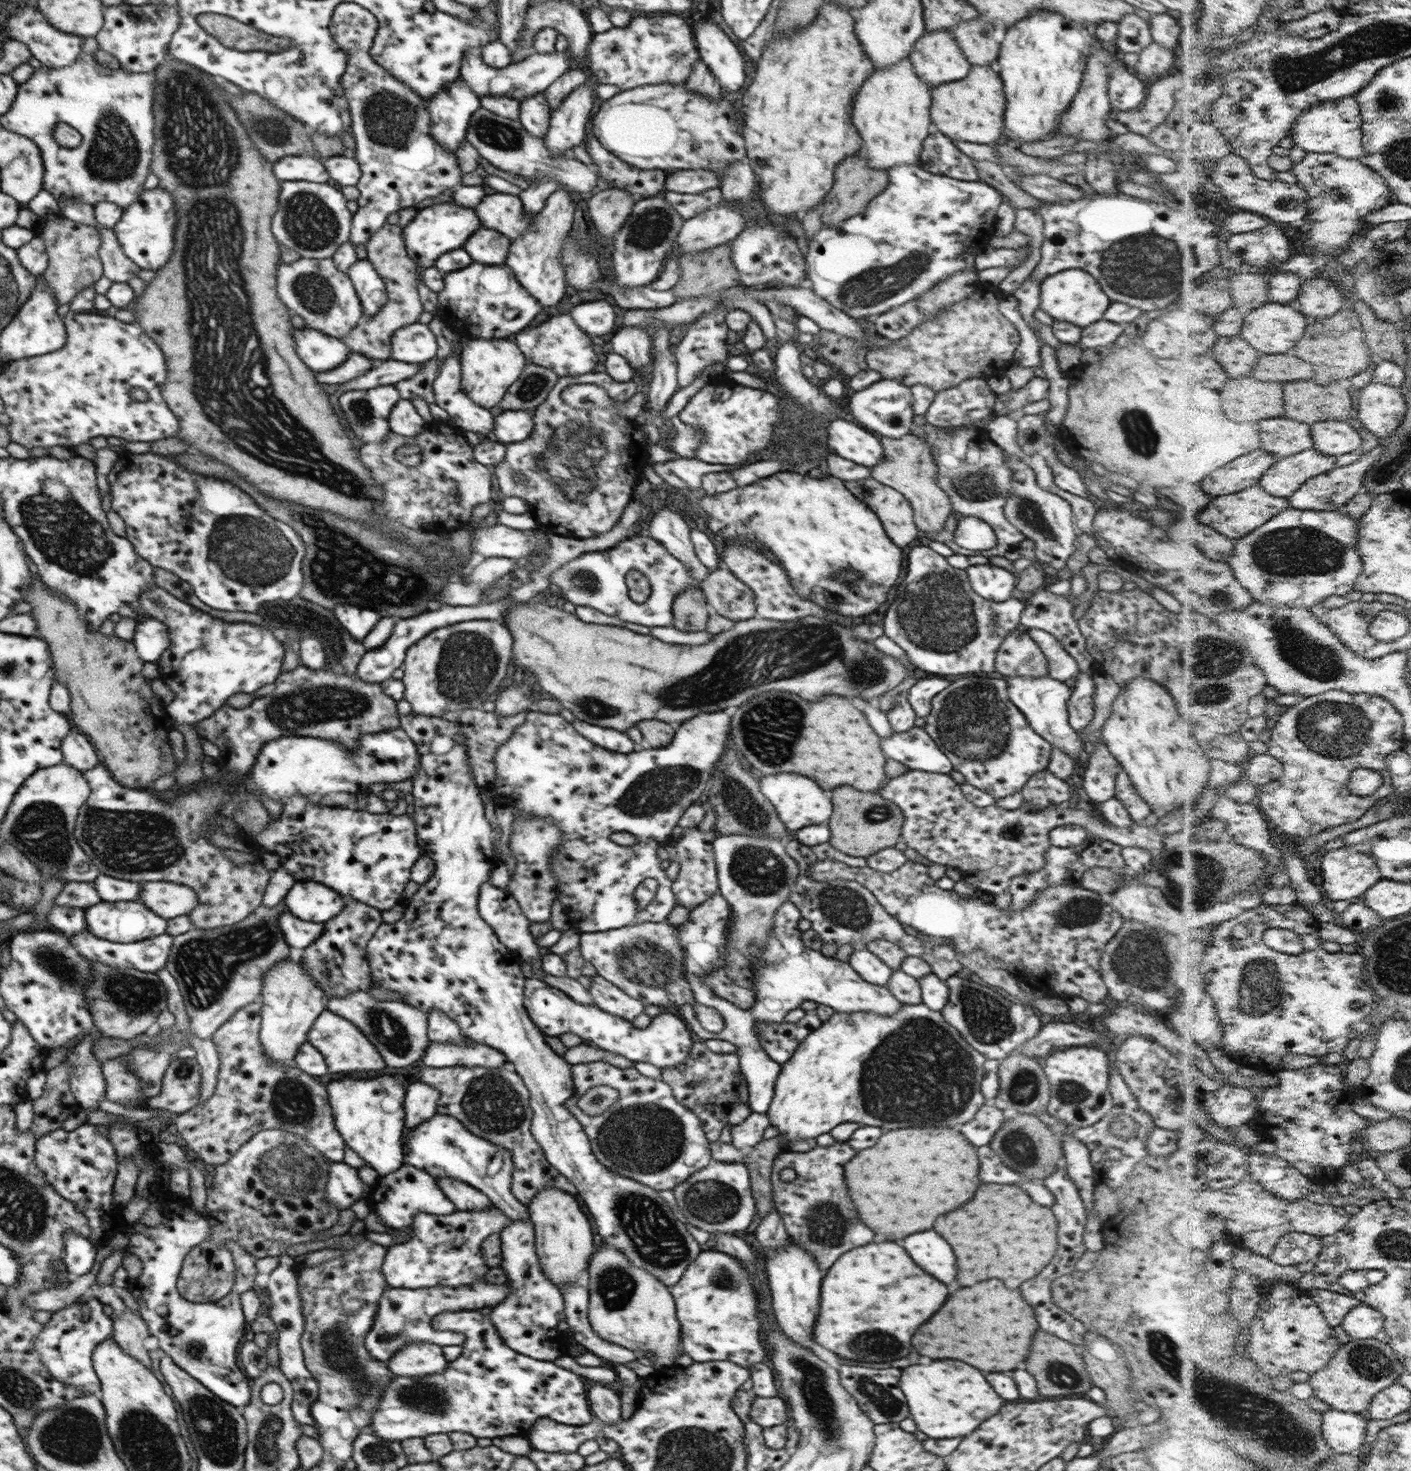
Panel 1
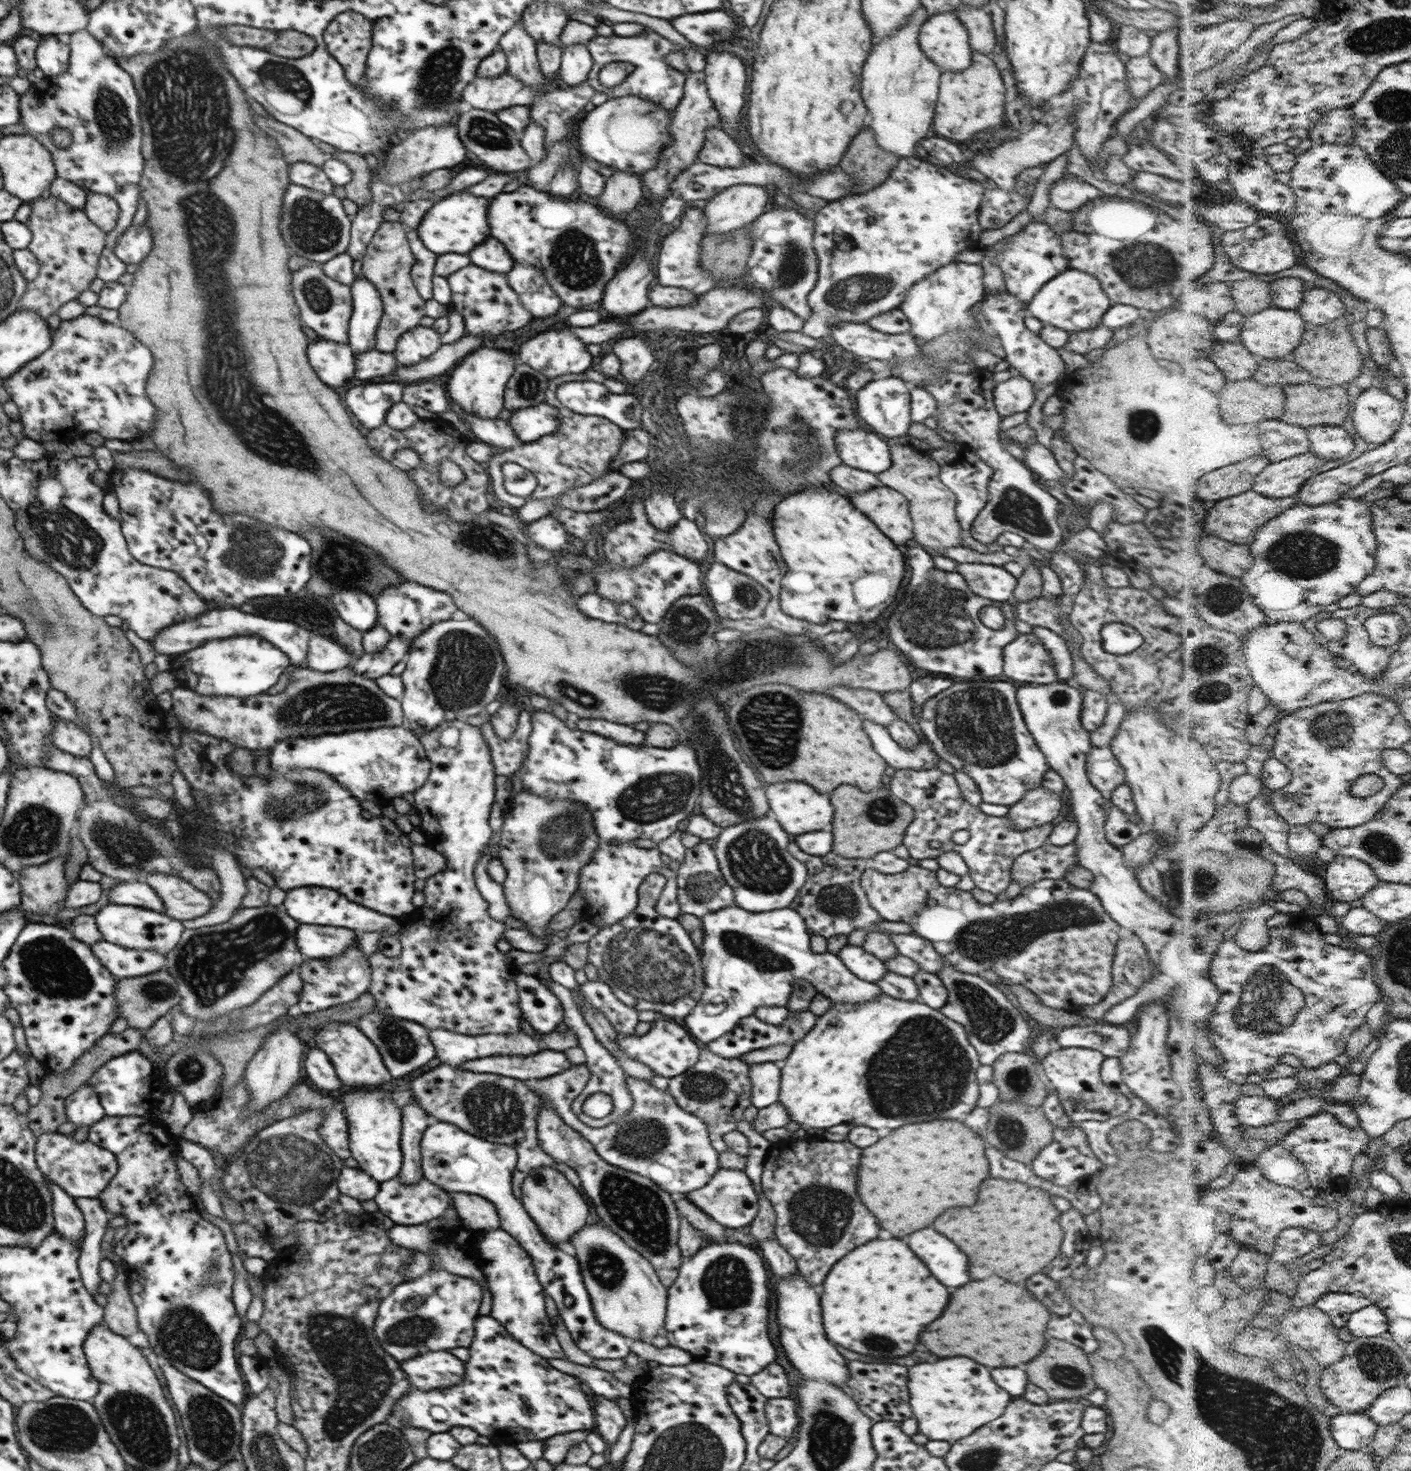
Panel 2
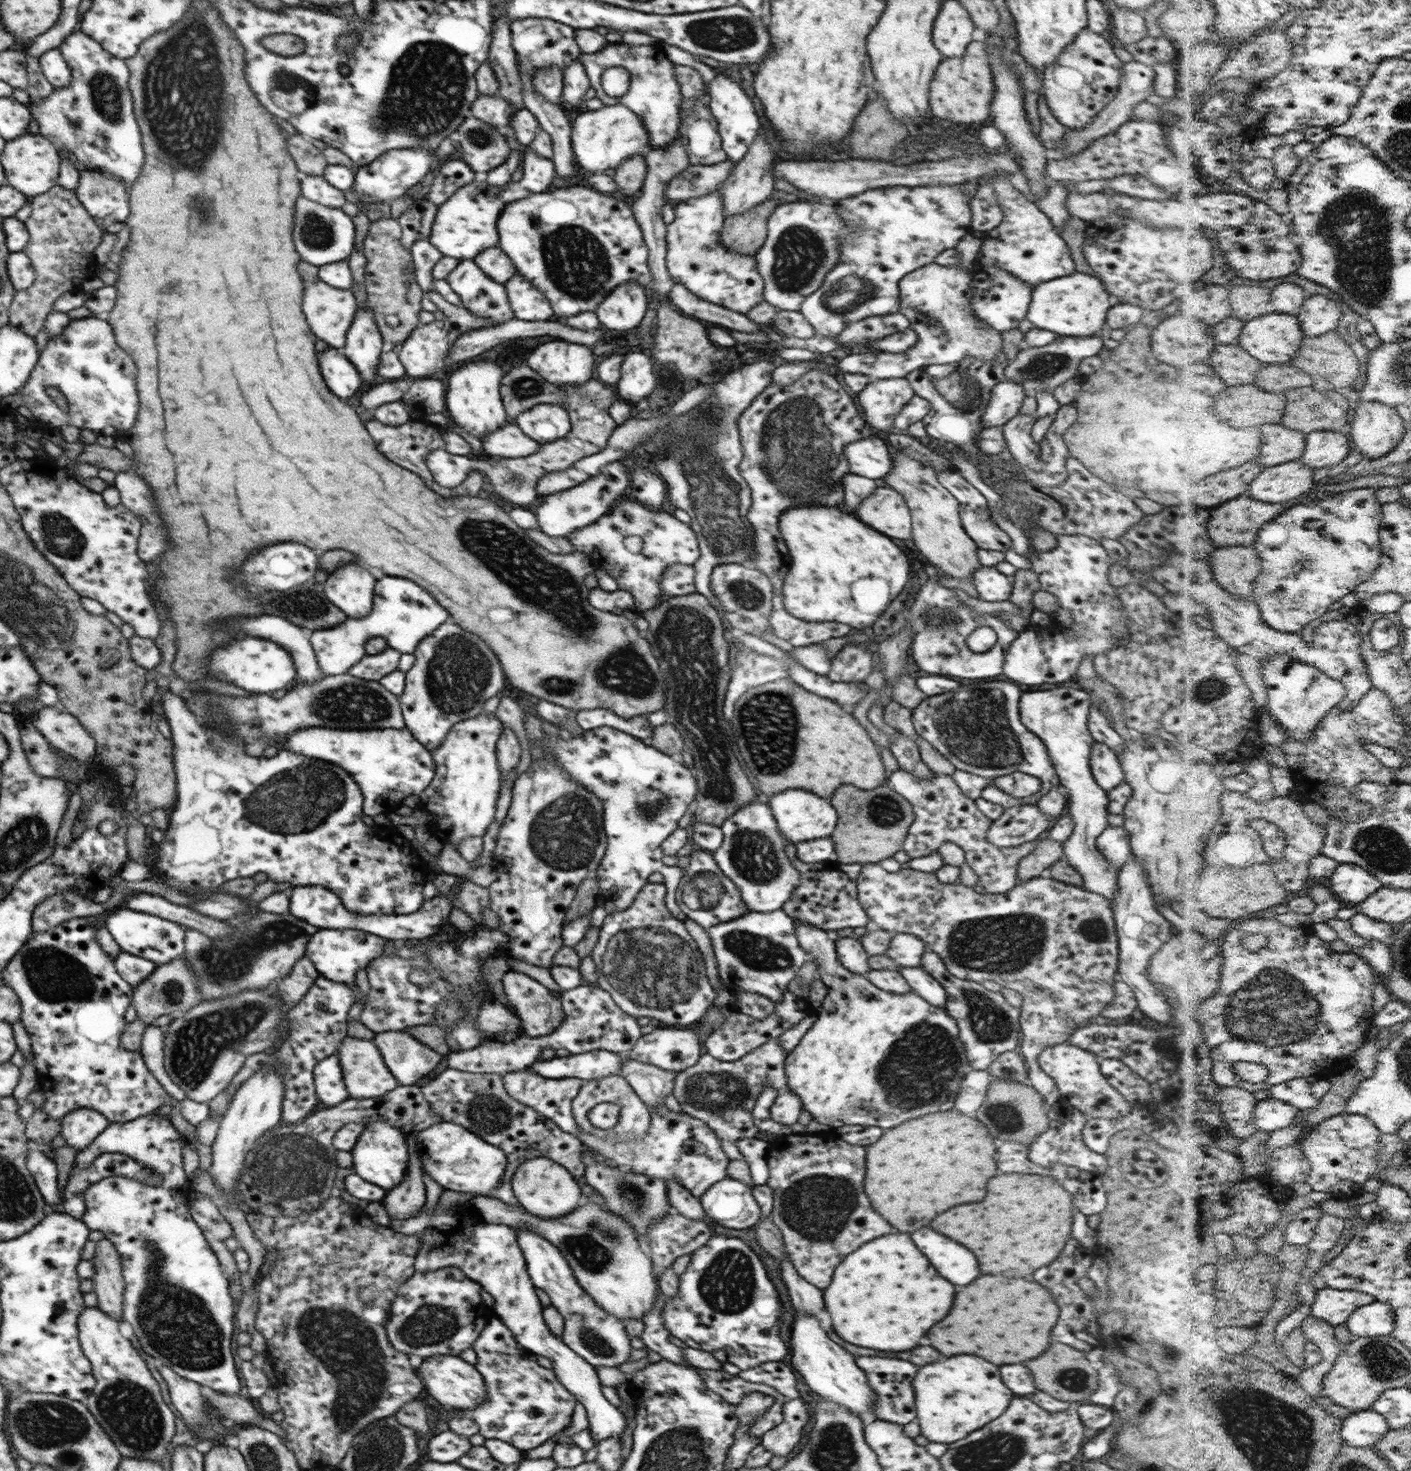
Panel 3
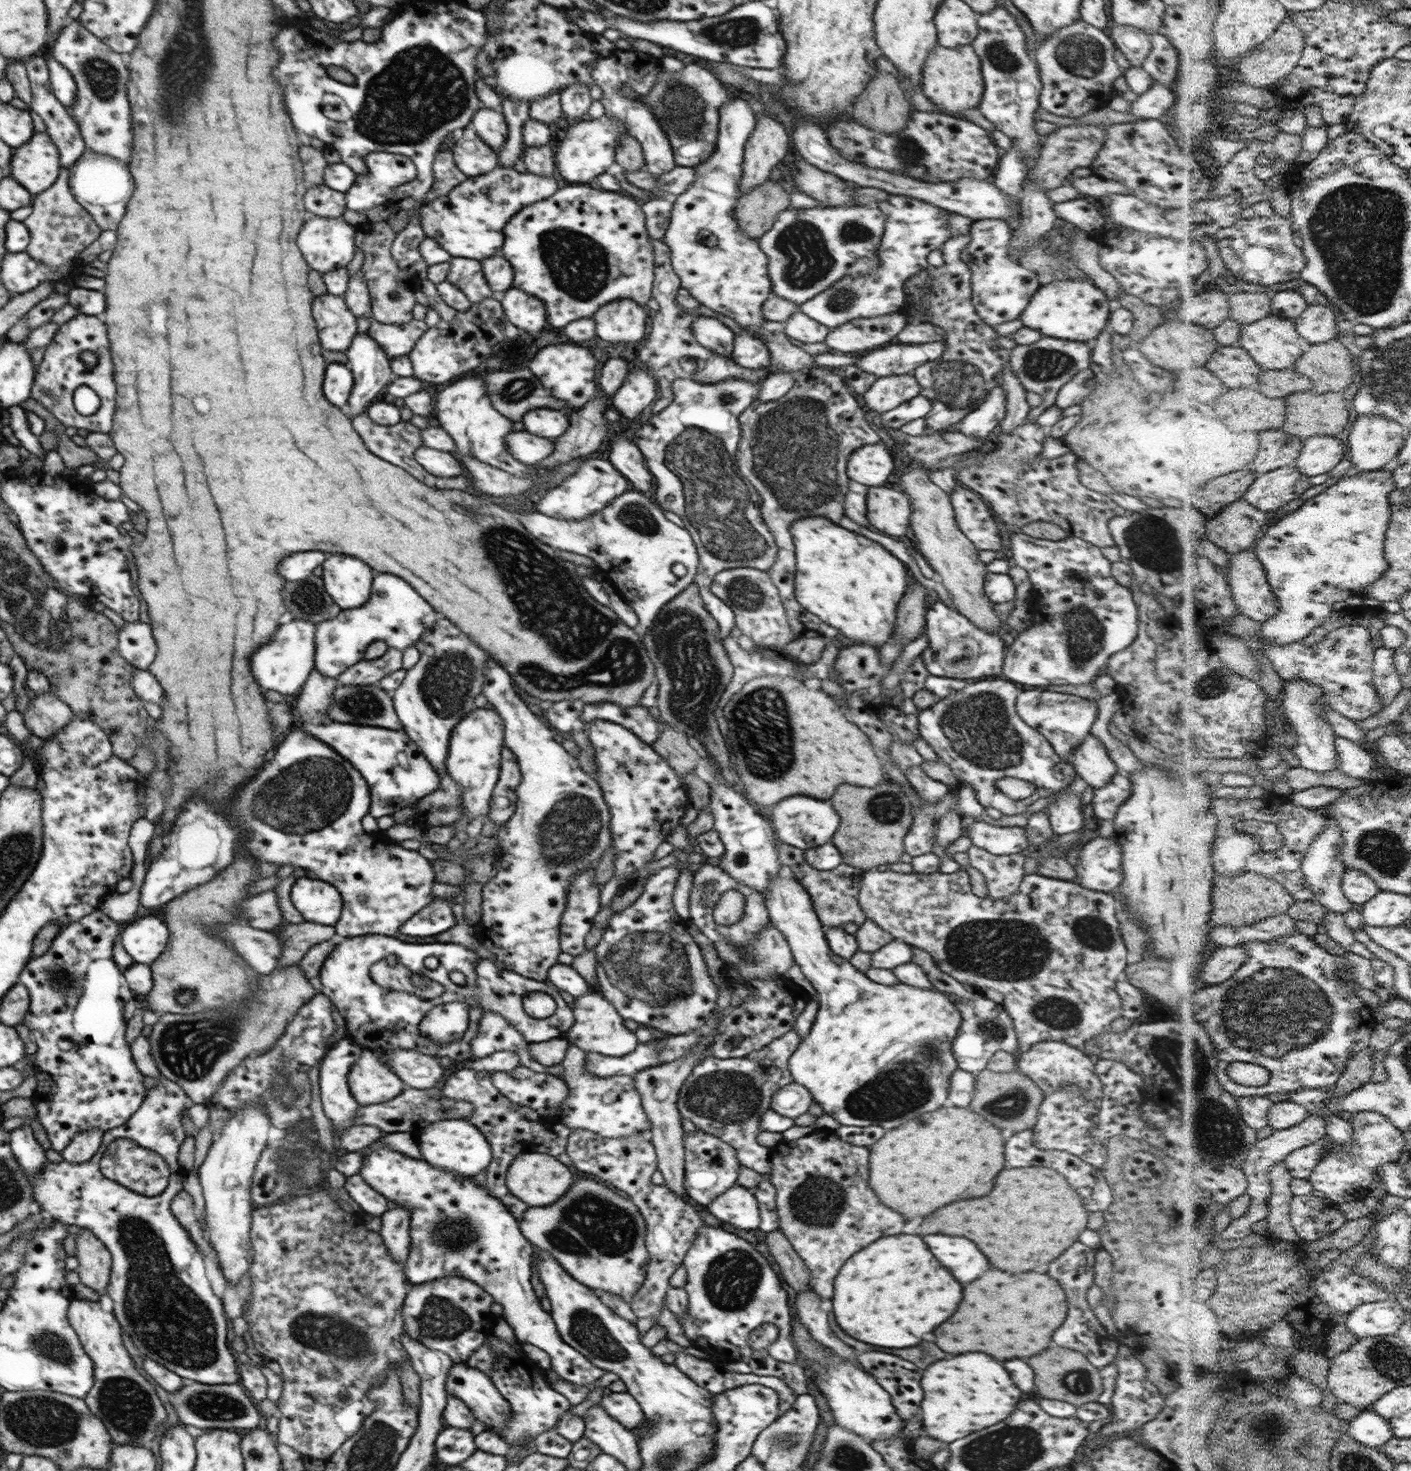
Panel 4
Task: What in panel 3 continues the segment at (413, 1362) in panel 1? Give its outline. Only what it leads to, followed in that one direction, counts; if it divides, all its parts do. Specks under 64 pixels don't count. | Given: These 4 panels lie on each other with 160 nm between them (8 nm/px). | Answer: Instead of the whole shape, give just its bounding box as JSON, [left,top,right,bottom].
[414,1354,485,1410]

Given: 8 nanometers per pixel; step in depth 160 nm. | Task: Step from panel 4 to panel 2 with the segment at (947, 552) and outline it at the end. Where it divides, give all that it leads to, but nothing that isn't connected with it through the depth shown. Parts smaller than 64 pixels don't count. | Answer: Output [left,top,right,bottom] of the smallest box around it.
[877,435,959,550]

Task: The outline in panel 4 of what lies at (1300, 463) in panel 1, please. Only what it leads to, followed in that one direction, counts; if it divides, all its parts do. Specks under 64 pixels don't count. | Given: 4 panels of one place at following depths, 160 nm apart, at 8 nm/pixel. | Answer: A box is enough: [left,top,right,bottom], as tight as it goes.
[1244,464,1311,514]

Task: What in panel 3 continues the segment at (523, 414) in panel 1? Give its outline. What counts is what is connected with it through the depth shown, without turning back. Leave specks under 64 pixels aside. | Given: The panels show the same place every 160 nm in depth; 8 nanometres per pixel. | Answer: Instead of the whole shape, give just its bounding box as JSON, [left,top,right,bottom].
[514,403,570,445]

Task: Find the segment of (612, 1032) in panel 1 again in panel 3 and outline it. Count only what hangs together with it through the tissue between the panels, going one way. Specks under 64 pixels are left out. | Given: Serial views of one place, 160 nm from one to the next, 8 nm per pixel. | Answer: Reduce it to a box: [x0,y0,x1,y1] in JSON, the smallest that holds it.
[500,970,703,1074]

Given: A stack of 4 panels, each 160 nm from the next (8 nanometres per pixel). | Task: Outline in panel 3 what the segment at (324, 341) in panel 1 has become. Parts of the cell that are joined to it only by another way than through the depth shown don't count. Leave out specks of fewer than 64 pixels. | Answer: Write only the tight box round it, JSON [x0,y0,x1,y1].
[317,347,363,398]

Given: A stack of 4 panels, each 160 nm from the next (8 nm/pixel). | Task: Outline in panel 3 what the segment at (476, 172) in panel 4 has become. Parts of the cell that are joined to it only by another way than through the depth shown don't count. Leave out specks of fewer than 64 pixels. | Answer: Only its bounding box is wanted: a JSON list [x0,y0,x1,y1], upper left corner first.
[457,114,509,173]

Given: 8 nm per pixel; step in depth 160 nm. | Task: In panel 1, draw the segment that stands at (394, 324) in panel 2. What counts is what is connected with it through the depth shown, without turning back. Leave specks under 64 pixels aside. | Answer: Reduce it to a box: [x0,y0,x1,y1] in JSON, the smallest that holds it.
[341,223,422,363]

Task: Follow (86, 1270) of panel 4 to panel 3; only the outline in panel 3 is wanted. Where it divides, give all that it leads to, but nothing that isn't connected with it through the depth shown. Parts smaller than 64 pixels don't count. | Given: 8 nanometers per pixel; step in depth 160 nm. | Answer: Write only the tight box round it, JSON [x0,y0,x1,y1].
[90,1238,124,1321]

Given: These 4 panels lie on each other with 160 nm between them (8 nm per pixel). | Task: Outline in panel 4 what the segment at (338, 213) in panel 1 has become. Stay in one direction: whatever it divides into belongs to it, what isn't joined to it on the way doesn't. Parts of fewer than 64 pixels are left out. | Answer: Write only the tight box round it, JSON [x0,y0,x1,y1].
[297,214,353,274]

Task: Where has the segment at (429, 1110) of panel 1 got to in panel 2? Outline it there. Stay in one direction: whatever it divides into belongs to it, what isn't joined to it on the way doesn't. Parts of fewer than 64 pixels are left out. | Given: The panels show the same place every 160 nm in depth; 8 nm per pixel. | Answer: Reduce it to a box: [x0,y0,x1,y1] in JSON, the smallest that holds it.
[398,1100,428,1184]

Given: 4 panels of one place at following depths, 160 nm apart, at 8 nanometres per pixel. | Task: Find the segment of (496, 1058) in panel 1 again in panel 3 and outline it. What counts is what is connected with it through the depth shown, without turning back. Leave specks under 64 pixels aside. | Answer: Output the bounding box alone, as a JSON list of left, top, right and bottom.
[524,1049,628,1082]

